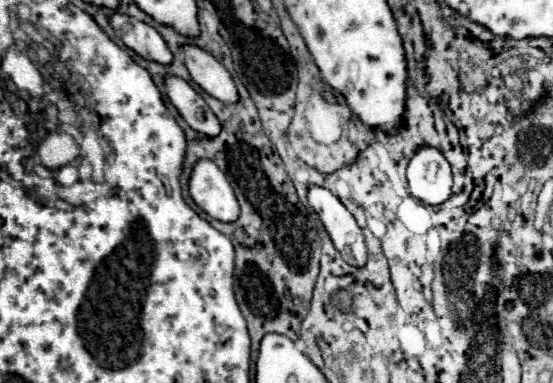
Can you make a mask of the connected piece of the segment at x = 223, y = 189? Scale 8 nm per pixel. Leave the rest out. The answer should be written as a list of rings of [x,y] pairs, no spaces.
[[[200,160],[190,176],[192,200],[212,218],[234,222],[240,216],[240,206],[224,172],[212,160]]]

